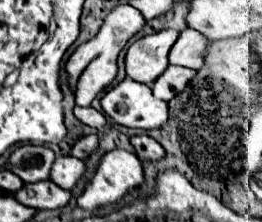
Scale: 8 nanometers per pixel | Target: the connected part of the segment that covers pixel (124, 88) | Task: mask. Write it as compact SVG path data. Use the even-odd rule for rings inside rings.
M124 78L102 96L104 112L128 128L162 128L168 120L168 104L156 100L148 84Z

